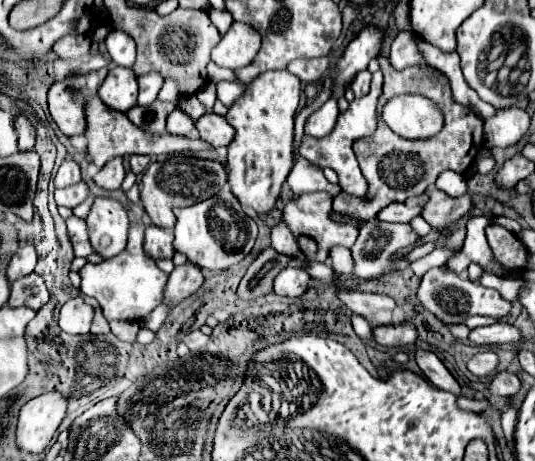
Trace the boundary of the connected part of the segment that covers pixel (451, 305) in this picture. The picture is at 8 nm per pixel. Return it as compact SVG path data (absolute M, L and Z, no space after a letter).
M445 266L433 268L423 276L417 296L419 296L421 304L429 312L433 312L443 324L463 324L469 316L475 316L475 314L501 318L501 316L509 314L509 310L511 310L511 302L503 300L497 290L485 288L481 284L477 286L473 282L463 282L455 272L449 272L449 268L445 268Z

